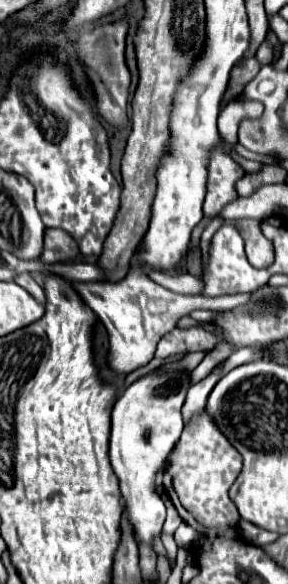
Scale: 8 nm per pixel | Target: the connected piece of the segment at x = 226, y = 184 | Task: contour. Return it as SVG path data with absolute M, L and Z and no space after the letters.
M220 138L220 144L212 148L208 160L208 184L204 200L206 216L218 216L222 206L238 196L234 184L238 178L242 178L242 174L242 168L228 154L228 144Z

